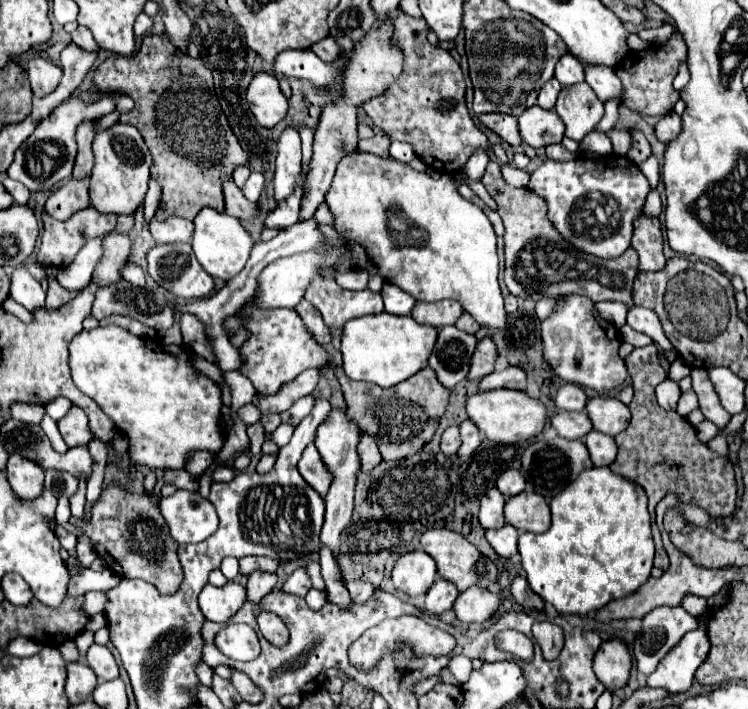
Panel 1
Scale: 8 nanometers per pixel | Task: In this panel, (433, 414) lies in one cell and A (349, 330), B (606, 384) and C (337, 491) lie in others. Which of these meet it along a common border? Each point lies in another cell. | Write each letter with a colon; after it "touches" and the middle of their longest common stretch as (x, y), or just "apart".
A: touches (376, 383)
B: apart
C: touches (353, 422)

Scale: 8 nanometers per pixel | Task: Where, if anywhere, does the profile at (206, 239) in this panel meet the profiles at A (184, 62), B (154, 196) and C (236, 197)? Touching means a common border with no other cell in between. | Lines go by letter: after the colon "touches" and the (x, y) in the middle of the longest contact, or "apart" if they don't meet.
A: touches (209, 207)
B: apart
C: touches (233, 216)

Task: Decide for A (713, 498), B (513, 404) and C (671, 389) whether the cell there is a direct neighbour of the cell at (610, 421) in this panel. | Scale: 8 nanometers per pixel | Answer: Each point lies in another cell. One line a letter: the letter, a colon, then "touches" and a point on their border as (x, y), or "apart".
A: touches (627, 424)
B: apart
C: apart

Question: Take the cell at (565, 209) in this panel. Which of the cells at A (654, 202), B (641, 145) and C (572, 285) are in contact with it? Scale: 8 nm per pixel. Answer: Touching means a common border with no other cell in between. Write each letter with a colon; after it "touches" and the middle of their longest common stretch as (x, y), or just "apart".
A: touches (645, 201)
B: touches (632, 161)
C: touches (568, 239)

